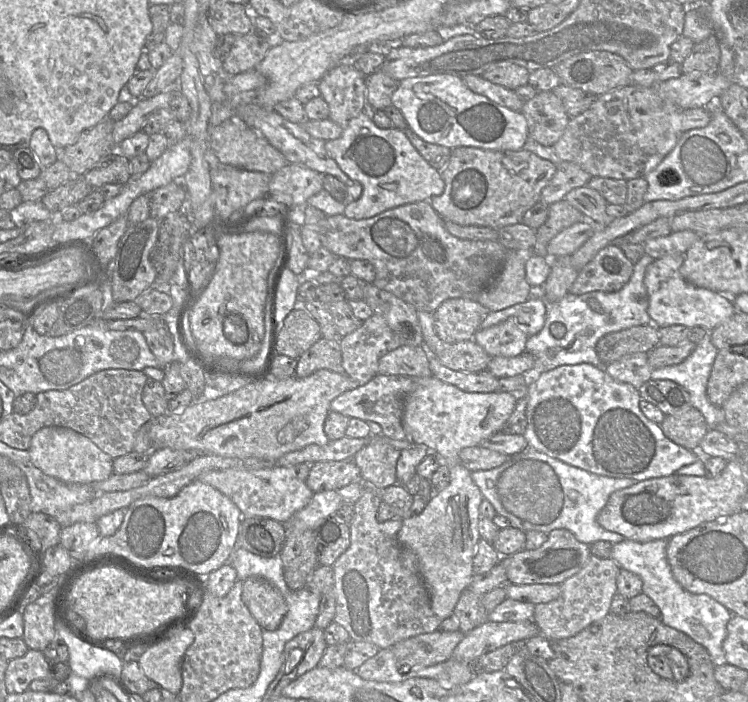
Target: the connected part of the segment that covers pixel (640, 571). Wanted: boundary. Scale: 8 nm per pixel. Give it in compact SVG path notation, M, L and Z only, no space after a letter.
M625 539L614 544L611 559L621 569L630 571L641 578L643 582L642 592L660 609L661 621L665 625L685 633L695 642L705 647L714 663L725 663L723 661L722 646L732 613L710 596L693 594L681 587L674 578L666 557L668 540L657 539L648 542L637 542Z

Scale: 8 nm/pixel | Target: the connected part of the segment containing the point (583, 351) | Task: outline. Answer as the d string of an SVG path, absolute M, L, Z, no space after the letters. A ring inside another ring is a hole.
M644 255L634 264L633 273L628 283L617 292L589 292L583 295L568 293L558 302L545 300L546 315L542 330L530 337L526 343L526 353L534 357L534 367L529 375L535 378L544 372L563 365L591 364L605 371L606 365L599 359L596 346L598 341L611 333L619 332L635 326L653 325L648 309L648 295L644 284L644 276L647 267L654 261L648 255ZM595 298L601 304L602 312L593 311L588 300ZM552 323L561 323L566 328L566 333L561 339L556 339L550 332Z

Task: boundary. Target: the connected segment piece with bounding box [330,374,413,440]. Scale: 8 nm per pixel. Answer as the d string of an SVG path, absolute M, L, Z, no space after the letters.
M377 374L369 382L348 390L330 403L330 411L338 412L349 418L378 423L383 435L391 439L404 440L406 434L402 426L404 403L412 390L413 378L403 375Z

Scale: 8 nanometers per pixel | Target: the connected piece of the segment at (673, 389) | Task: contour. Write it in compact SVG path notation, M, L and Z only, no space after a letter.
M670 380L646 381L638 389L641 399L653 404L666 416L691 408L690 395L680 385Z

